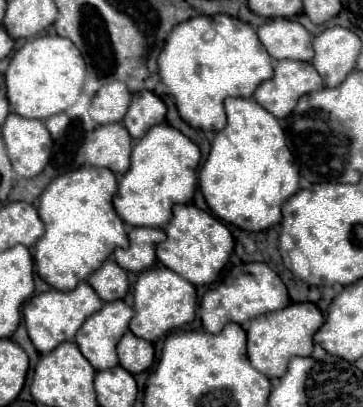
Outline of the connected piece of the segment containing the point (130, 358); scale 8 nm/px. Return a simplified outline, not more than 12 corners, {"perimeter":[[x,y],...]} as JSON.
{"perimeter":[[127,331],[117,353],[133,375],[149,369],[153,345]]}

